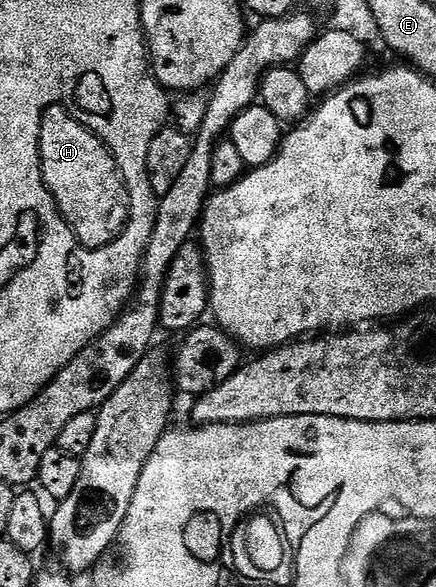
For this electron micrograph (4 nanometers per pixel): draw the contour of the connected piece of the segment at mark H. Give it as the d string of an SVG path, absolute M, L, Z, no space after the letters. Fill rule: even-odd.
M53 106L45 112L40 121L40 171L44 185L52 193L56 207L65 218L72 233L77 236L92 234L91 249L100 250L120 236L130 221L132 212L132 193L128 190L128 180L116 158L108 150L107 144L99 136L87 130L85 126L69 114L63 106Z

